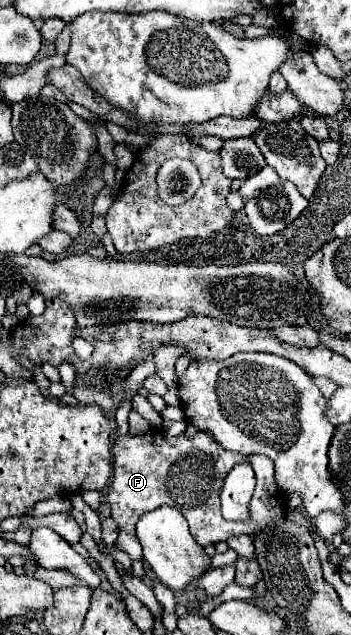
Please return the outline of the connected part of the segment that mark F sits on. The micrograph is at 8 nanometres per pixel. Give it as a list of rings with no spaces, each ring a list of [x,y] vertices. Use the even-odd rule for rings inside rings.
[[[160,427],[142,435],[124,435],[112,447],[112,481],[106,489],[106,503],[112,509],[112,519],[118,529],[136,537],[136,521],[140,515],[156,507],[176,507],[188,521],[192,537],[204,547],[210,543],[226,543],[238,535],[254,535],[264,527],[272,527],[278,517],[286,513],[286,493],[280,491],[274,479],[272,459],[252,455],[252,469],[256,473],[256,489],[250,503],[250,521],[226,521],[220,513],[220,491],[228,471],[244,461],[244,457],[224,451],[212,435],[198,431],[194,437],[176,435],[166,437]]]

